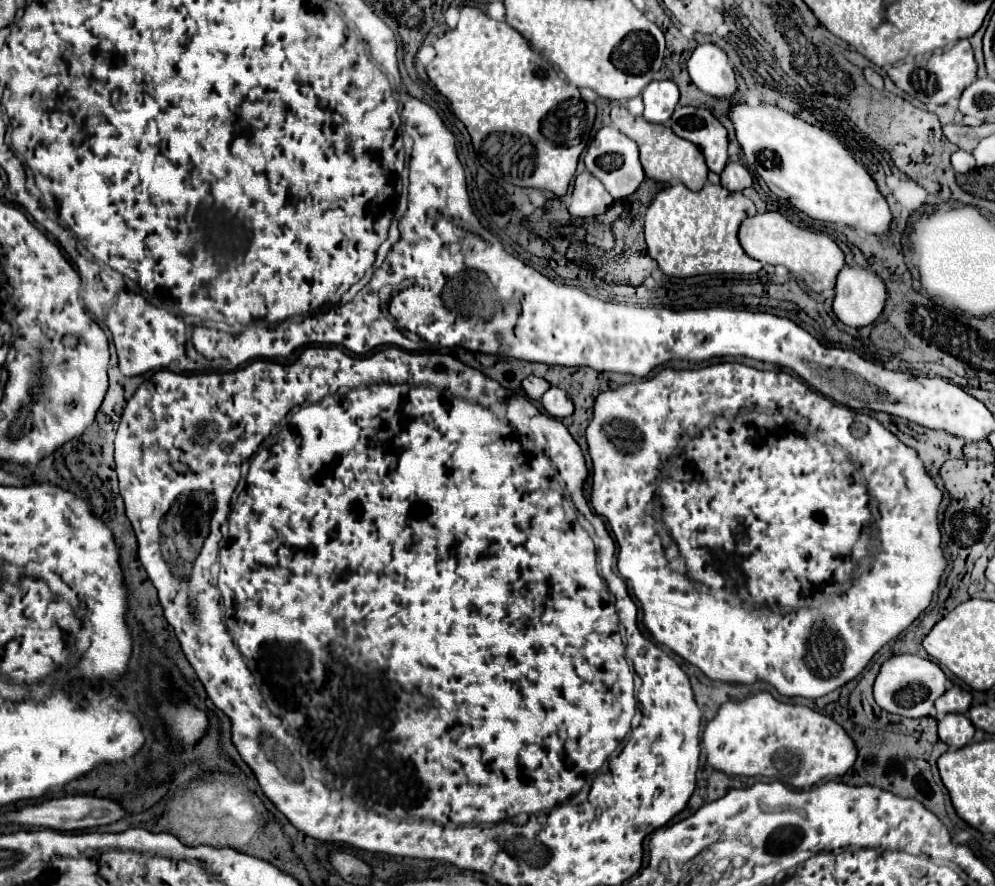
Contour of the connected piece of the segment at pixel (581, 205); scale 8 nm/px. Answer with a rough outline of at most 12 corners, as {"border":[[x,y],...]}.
{"border":[[594,175],[576,177],[568,211],[598,217],[614,199]]}

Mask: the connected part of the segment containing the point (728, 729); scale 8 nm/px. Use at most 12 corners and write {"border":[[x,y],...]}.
{"border":[[770,693],[724,703],[708,763],[798,789],[856,761],[836,721]]}

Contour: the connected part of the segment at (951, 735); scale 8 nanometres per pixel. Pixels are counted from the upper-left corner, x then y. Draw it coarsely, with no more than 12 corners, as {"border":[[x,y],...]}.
{"border":[[960,713],[938,721],[938,737],[952,749],[974,737],[972,721]]}

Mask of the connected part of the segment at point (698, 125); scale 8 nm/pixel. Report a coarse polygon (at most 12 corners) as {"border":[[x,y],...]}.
{"border":[[678,107],[672,131],[692,141],[714,173],[728,161],[722,123],[700,107]]}

